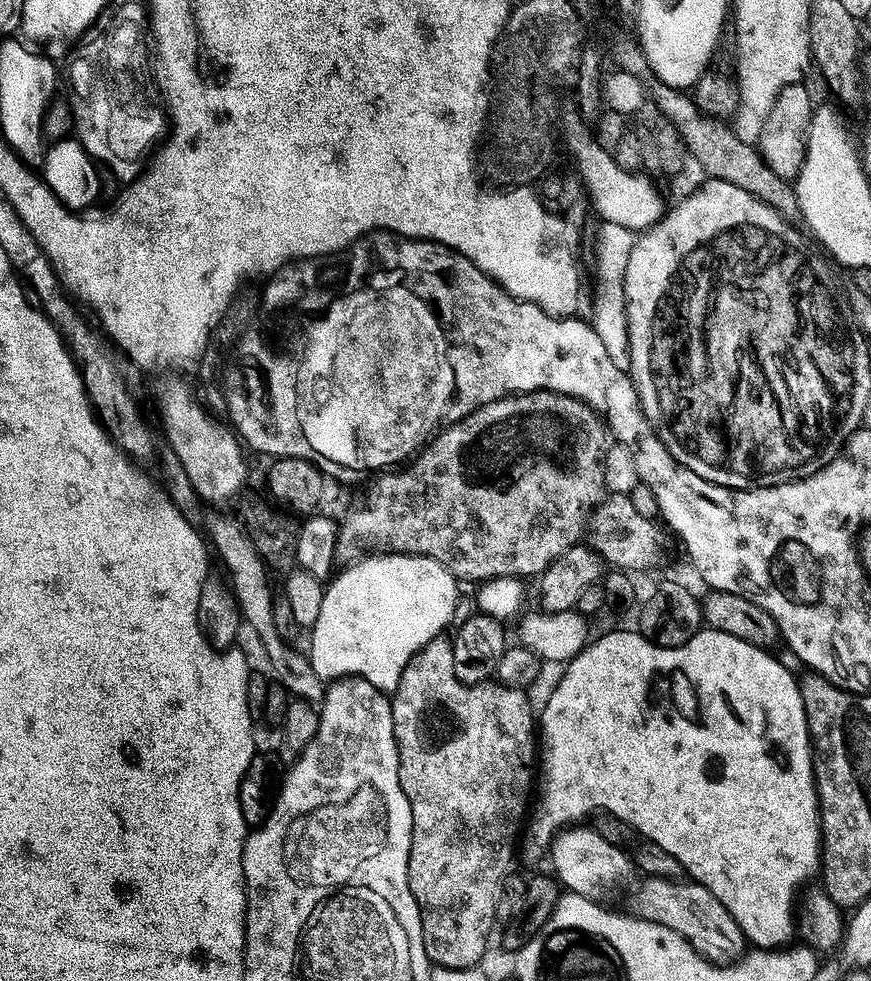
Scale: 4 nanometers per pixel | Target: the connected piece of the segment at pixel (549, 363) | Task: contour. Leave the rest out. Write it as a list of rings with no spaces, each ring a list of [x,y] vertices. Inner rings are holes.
[[[389,235],[386,240],[386,260],[390,262],[386,287],[391,292],[402,290],[402,292],[414,296],[428,312],[434,314],[432,320],[434,320],[434,324],[440,330],[440,336],[442,336],[442,342],[444,342],[446,360],[448,360],[448,366],[450,366],[450,372],[452,372],[452,392],[450,392],[446,404],[444,404],[444,408],[442,408],[436,424],[430,430],[430,437],[432,439],[435,439],[444,429],[450,428],[460,421],[464,421],[470,414],[474,414],[482,406],[493,404],[495,400],[505,400],[508,396],[515,396],[525,392],[557,392],[563,396],[573,396],[574,399],[581,400],[584,403],[591,401],[592,383],[596,380],[596,371],[600,368],[600,360],[602,364],[600,339],[596,331],[592,329],[591,323],[584,321],[583,324],[580,318],[557,318],[549,314],[549,312],[543,312],[536,304],[531,304],[525,300],[515,300],[505,288],[501,288],[495,280],[491,280],[472,260],[466,258],[460,252],[454,251],[453,248],[447,248],[445,244],[427,244],[423,240],[404,240],[402,242],[401,237]]]

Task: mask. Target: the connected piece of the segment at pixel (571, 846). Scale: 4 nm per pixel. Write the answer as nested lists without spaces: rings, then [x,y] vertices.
[[[572,826],[561,831],[550,845],[552,864],[556,867],[555,879],[559,880],[565,889],[568,888],[576,898],[598,898],[607,888],[620,884],[634,875],[634,865],[631,855],[620,848],[615,848],[604,836],[599,836],[588,826]]]

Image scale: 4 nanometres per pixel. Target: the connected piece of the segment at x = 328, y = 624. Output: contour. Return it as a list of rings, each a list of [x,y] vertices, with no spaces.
[[[372,554],[345,568],[348,569],[327,585],[322,602],[322,614],[318,614],[318,622],[310,632],[313,673],[325,682],[360,677],[372,683],[380,692],[395,693],[400,687],[400,679],[409,662],[431,640],[439,640],[447,633],[444,631],[447,630],[448,623],[456,616],[458,581],[450,574],[450,570],[446,570],[446,566],[425,556]]]

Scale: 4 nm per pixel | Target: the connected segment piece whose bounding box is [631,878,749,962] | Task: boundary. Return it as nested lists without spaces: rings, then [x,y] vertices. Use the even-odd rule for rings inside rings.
[[[648,878],[645,884],[632,896],[633,917],[646,920],[658,927],[668,927],[693,947],[706,960],[739,961],[749,947],[743,930],[734,922],[730,910],[695,882],[677,882],[669,879]]]

